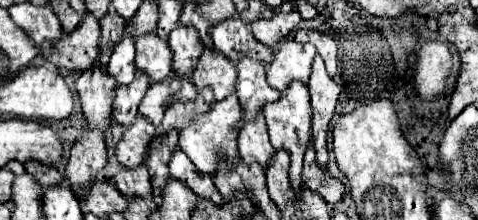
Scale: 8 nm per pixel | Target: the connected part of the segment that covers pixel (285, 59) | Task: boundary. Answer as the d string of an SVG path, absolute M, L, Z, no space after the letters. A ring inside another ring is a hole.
M283 40L275 50L275 60L267 66L267 82L281 94L293 80L307 84L311 74L311 62L315 58L313 44L299 44L297 40Z

